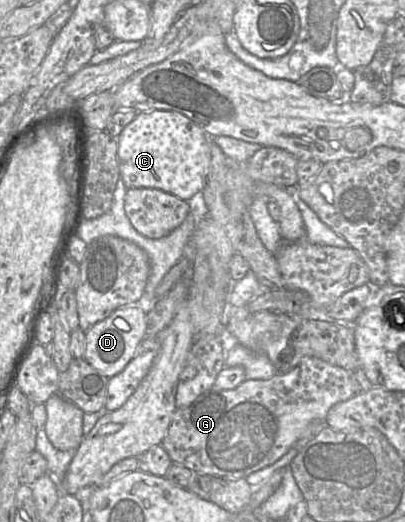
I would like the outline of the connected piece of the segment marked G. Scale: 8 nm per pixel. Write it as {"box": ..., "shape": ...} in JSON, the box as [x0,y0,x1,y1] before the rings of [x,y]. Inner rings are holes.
{"box":[161,356,372,480],"shape":[[[307,356],[288,373],[277,373],[269,379],[245,380],[232,390],[212,388],[199,395],[189,406],[177,408],[161,446],[172,464],[182,465],[194,473],[230,480],[246,479],[250,474],[274,464],[295,444],[314,436],[325,425],[327,414],[335,404],[372,387],[360,368],[352,372]]]}

